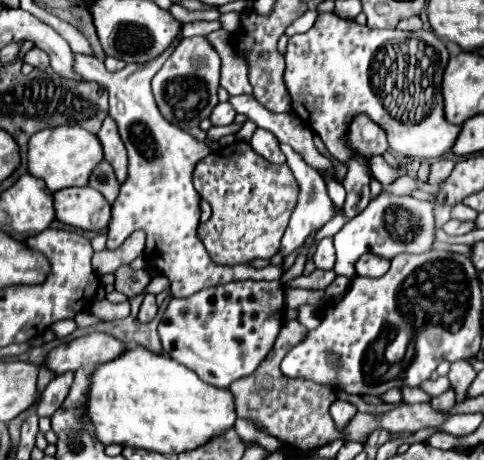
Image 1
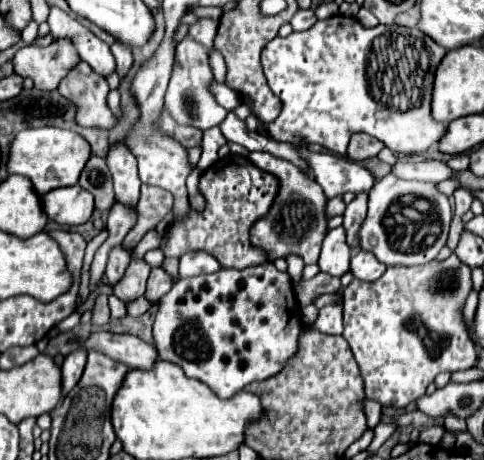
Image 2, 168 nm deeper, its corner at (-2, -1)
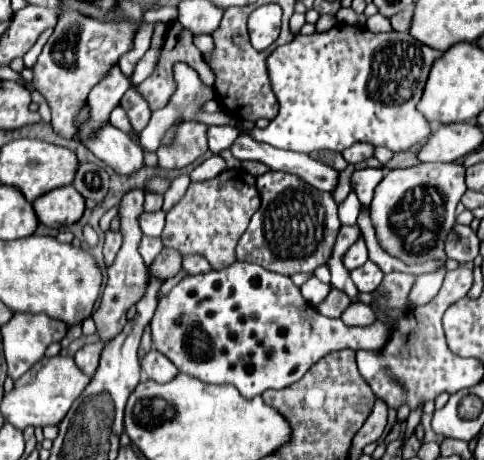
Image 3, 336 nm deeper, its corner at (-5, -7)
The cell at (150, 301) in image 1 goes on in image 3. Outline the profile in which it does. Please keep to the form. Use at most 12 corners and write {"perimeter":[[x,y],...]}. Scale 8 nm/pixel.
{"perimeter":[[167,250],[149,266],[157,280],[169,280],[181,270],[181,254]]}

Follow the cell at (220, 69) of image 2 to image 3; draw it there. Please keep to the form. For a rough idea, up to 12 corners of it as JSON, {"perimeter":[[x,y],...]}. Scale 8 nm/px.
{"perimeter":[[203,34],[193,38],[201,54],[213,52],[213,38]]}

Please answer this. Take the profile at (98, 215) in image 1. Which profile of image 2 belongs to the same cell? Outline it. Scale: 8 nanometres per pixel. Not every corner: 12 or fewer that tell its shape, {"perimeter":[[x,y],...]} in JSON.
{"perimeter":[[82,186],[40,196],[46,216],[62,226],[92,218],[94,198]]}

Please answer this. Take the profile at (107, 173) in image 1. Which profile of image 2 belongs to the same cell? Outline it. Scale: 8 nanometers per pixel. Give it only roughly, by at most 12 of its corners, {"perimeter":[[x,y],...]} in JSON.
{"perimeter":[[104,158],[86,162],[78,184],[94,196],[96,210],[114,204]]}

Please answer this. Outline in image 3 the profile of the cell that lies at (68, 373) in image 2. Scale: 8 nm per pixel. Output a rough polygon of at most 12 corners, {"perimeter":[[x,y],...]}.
{"perimeter":[[103,342],[75,352],[75,364],[87,376],[97,370]]}

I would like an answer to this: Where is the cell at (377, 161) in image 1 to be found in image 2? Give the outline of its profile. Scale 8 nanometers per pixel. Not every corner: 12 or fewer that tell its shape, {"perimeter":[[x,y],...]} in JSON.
{"perimeter":[[442,160],[397,161],[392,174],[442,182],[454,170]]}

